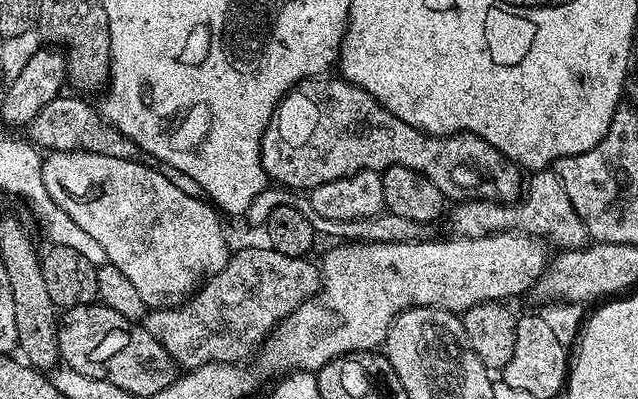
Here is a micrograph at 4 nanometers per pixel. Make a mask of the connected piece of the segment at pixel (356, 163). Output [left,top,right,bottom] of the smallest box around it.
[276,76,524,204]

